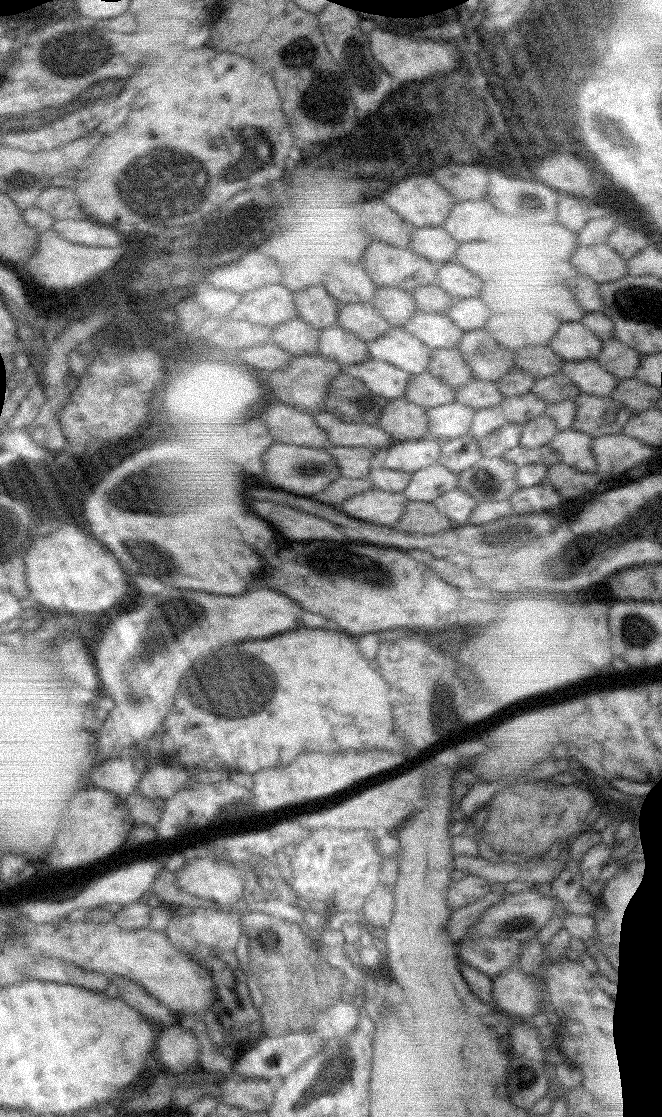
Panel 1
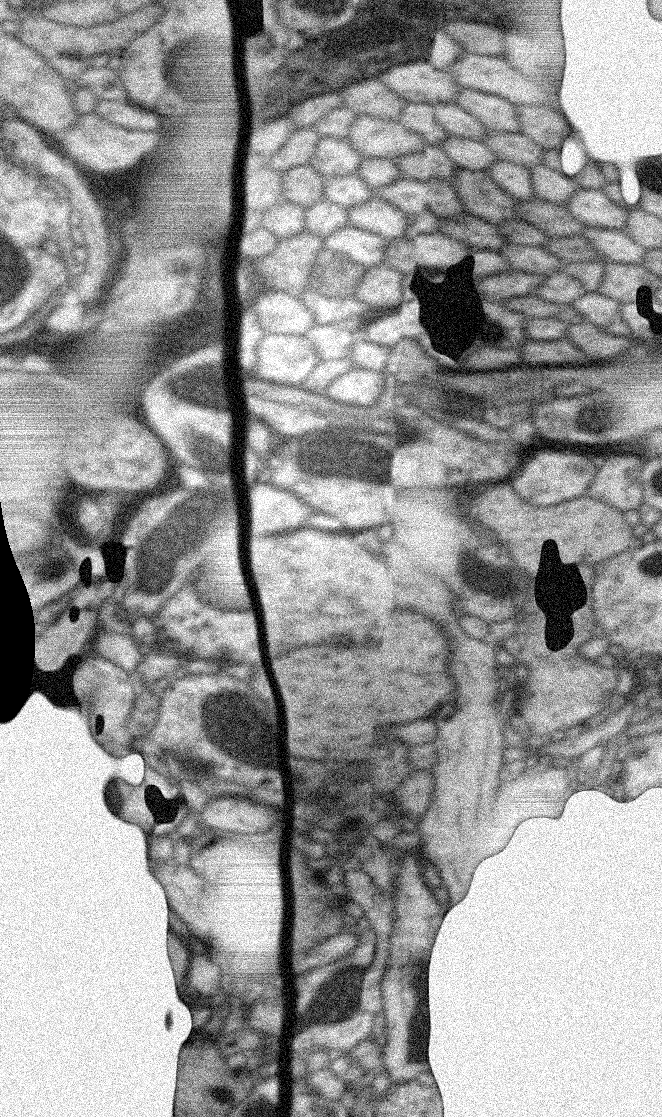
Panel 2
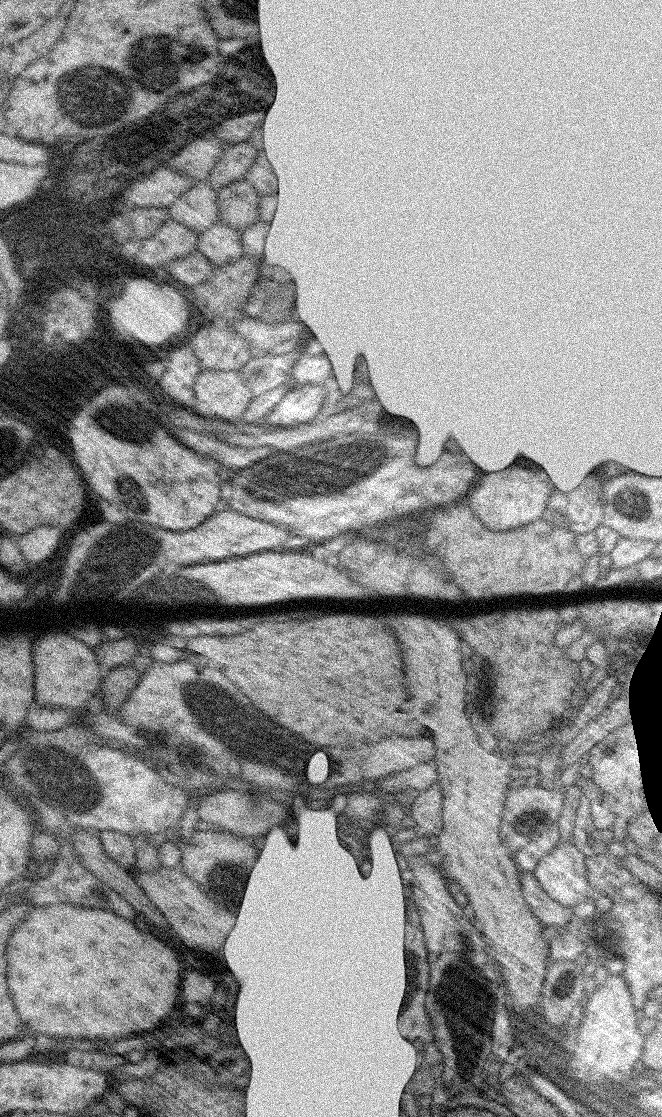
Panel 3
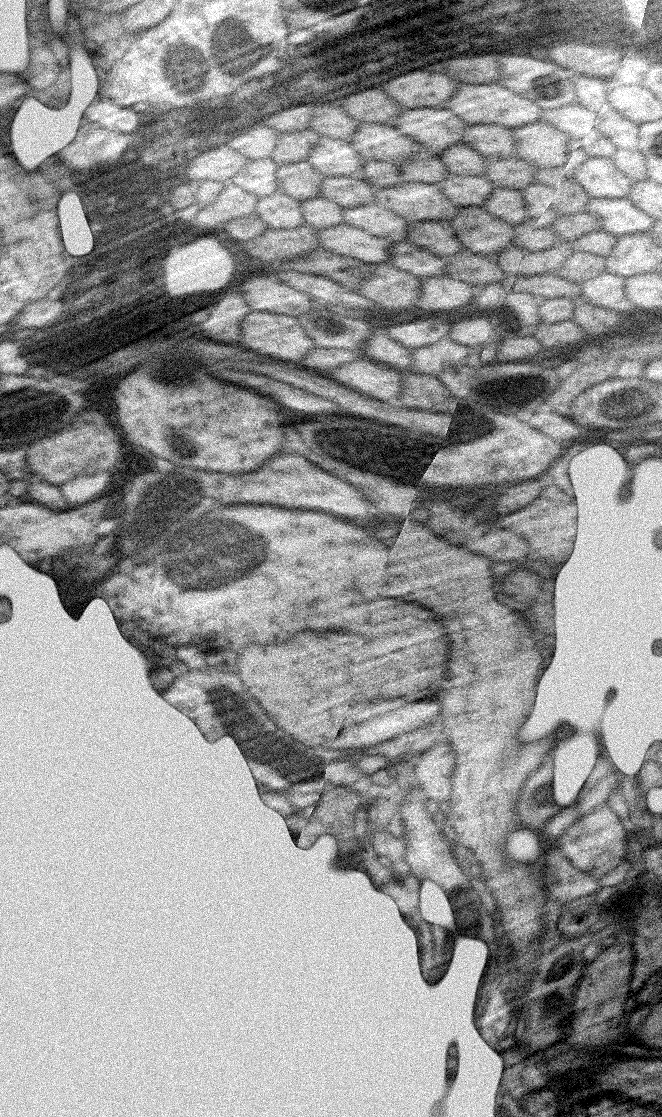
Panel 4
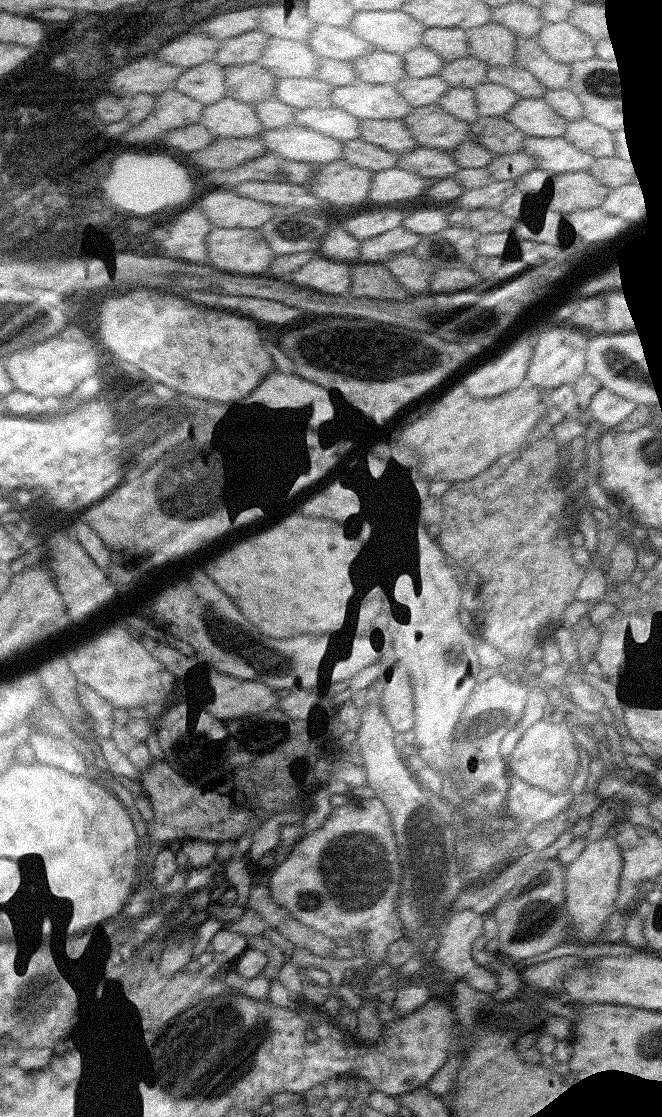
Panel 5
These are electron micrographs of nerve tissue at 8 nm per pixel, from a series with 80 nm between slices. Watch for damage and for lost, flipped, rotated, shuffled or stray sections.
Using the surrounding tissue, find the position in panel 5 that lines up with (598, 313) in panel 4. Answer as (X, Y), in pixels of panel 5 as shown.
(549, 249)

